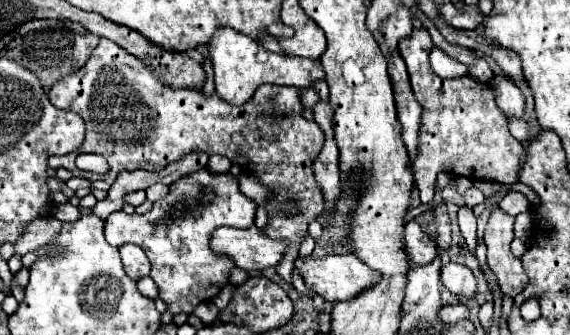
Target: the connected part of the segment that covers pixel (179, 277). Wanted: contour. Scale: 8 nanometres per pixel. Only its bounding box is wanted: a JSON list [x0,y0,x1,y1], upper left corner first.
[104,170,256,314]

